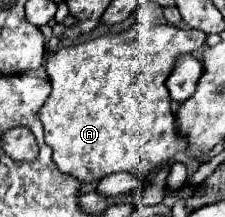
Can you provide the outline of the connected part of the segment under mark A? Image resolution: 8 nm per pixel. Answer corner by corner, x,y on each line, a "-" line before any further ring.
136,22
126,32
54,52
46,60
52,92
40,108
40,120
58,170
80,182
96,182
114,172
132,172
144,182
150,172
172,162
184,150
184,140
176,136
164,80
176,56
198,50
204,40
200,30

